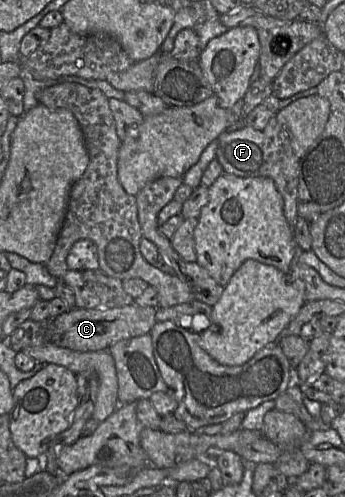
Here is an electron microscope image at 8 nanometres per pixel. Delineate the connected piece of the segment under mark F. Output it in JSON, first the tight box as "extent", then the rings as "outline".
{"extent":[216,116,300,229],"outline":[[[273,116],[267,126],[256,130],[249,126],[225,131],[217,138],[216,157],[223,171],[239,177],[271,178],[284,199],[284,215],[293,229],[298,218],[297,194],[300,173],[300,159],[293,151],[288,133]]]}

